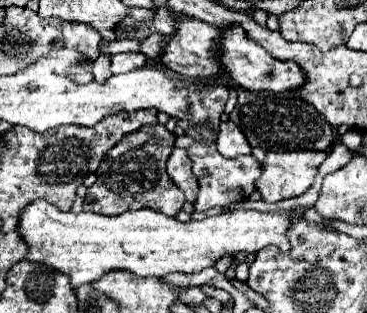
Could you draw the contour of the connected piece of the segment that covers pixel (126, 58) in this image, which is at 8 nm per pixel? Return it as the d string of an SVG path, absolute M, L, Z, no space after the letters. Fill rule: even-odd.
M119 53L111 57L111 73L129 73L133 69L139 69L147 63L147 57L143 53Z

